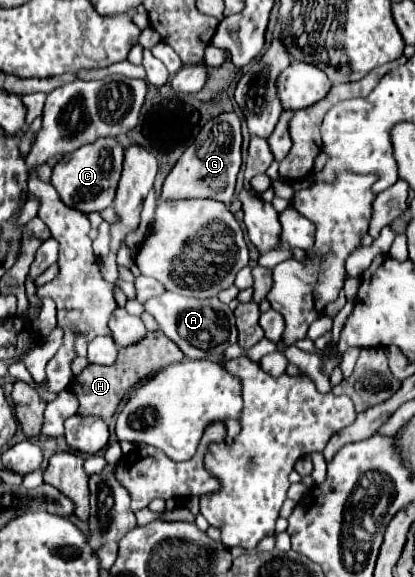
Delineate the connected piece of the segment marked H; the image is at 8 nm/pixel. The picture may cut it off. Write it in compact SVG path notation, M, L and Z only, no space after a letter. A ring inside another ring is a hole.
M160 330L148 332L140 342L120 348L118 358L112 366L88 364L78 376L72 378L68 390L80 402L80 408L78 408L80 416L92 414L92 416L100 416L104 420L110 420L114 416L114 412L118 410L118 406L122 404L122 400L128 398L128 394L134 386L138 386L142 380L150 378L160 368L166 368L166 366L182 362L182 360L184 360L184 354L180 352L180 348L172 340L168 340Z

